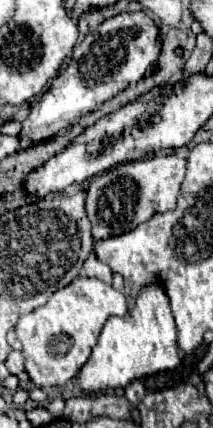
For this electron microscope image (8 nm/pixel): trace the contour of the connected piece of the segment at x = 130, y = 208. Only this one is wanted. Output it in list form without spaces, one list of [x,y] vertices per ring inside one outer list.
[[[175,154],[125,162],[115,168],[109,168],[99,176],[93,176],[85,190],[87,192],[85,210],[93,226],[91,228],[93,238],[103,240],[131,232],[139,224],[147,222],[153,214],[175,208],[183,180],[185,180],[185,160],[177,158]]]

